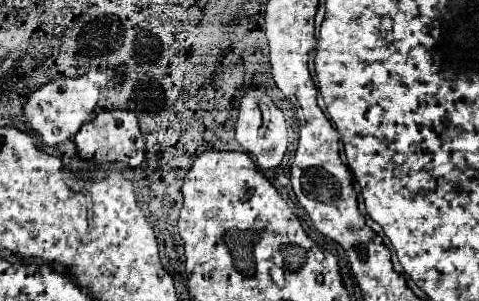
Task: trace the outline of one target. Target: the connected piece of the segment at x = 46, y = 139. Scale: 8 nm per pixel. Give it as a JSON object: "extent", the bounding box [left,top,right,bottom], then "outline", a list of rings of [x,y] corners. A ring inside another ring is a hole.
{"extent":[25,68,107,146],"outline":[[[97,68],[77,78],[59,76],[57,80],[47,82],[29,96],[25,104],[25,120],[31,124],[31,130],[41,134],[41,140],[47,146],[55,146],[63,140],[71,140],[75,138],[79,128],[93,116],[99,94],[105,86],[107,86],[107,76]]]}

